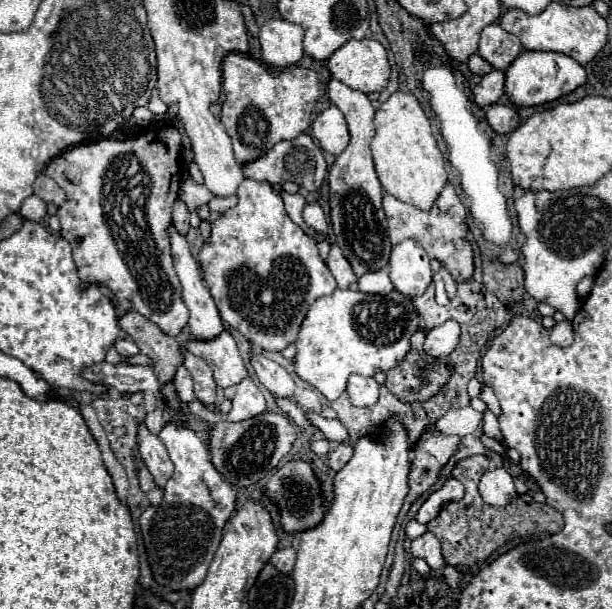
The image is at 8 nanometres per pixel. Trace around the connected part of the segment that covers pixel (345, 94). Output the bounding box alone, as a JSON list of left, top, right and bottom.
[327,76,391,276]

